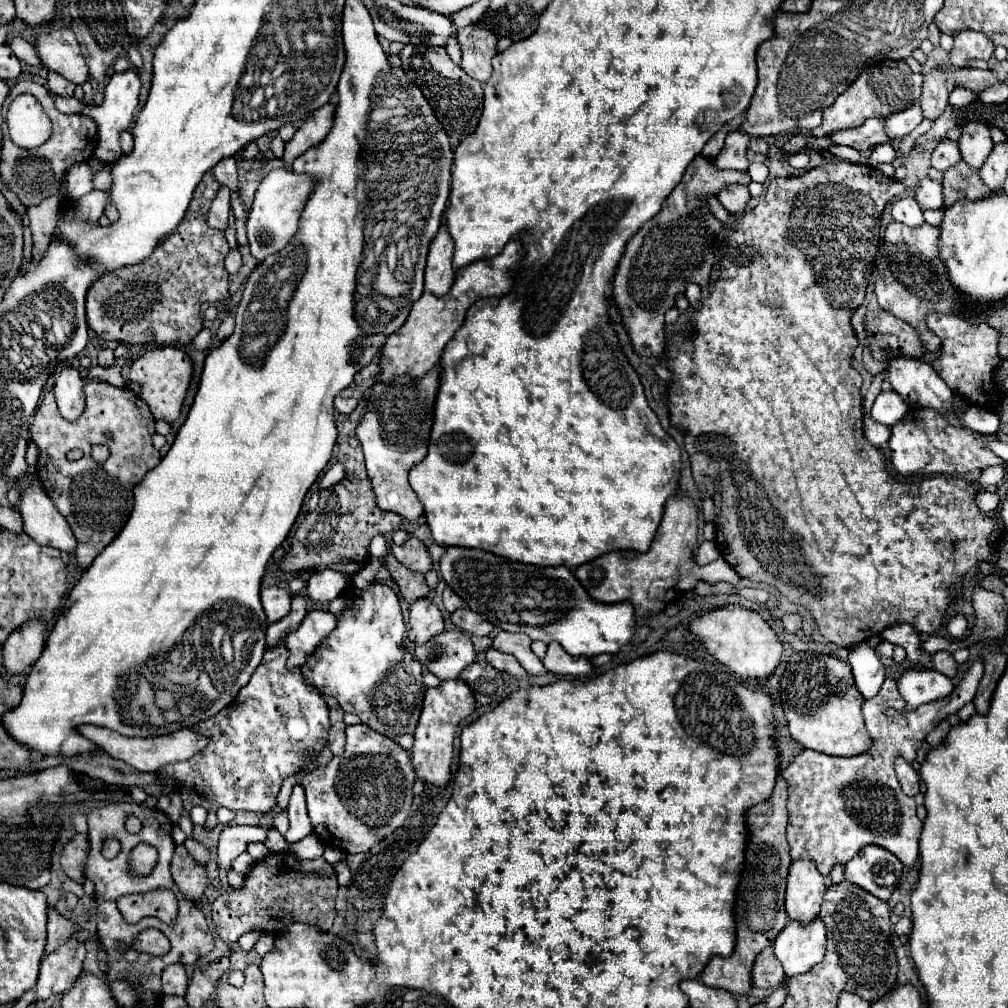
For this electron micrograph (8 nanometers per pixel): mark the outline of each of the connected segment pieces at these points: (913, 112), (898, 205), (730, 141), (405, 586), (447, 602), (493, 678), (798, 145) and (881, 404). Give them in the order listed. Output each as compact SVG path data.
M915 102L911 108L885 118L885 132L889 132L891 140L901 140L903 136L911 134L923 122L923 118L921 102Z
M913 196L895 200L891 204L891 216L895 222L901 222L905 226L919 226L923 222L923 212Z
M733 130L727 140L725 140L725 146L723 150L719 152L719 156L713 160L713 166L715 168L721 168L721 170L747 170L749 168L749 162L747 162L747 144L749 144L749 136L739 132L739 130Z
M387 554L383 558L383 566L391 572L393 582L399 586L399 594L407 600L407 602L415 602L419 598L427 598L431 588L425 582L425 576L419 572L409 570L407 566L403 566L401 562L397 562L397 558L393 554Z
M445 588L443 590L443 606L445 606L447 612L455 612L457 608L463 606L463 602L461 602L461 598L451 588Z
M475 662L469 668L465 668L459 678L471 688L479 706L491 706L493 702L499 702L503 696L501 672L497 672L489 664Z
M796 135L783 146L783 151L787 154L797 153L806 146L806 143L804 135Z
M893 390L881 392L873 404L873 410L871 410L871 416L877 422L887 424L887 426L897 424L905 414L907 414L907 404Z

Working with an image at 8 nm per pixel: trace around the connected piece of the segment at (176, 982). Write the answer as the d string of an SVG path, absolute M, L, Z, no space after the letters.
M173 964L163 970L161 974L163 992L167 996L185 996L187 992L187 972L181 964Z

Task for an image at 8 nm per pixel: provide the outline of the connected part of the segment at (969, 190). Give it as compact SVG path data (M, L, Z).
M963 160L945 172L945 178L943 178L941 184L943 184L945 206L951 206L961 198L979 200L979 198L983 198L983 196L987 196L991 192L981 182L977 170L969 168L969 164L965 164Z

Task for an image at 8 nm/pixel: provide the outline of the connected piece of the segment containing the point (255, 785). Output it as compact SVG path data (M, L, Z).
M285 646L267 648L263 662L257 666L257 672L253 672L253 680L249 680L249 684L241 688L237 700L227 710L219 712L217 716L197 726L197 732L209 740L207 746L185 762L169 764L167 768L157 770L157 776L173 778L179 782L181 788L195 790L195 792L181 792L183 806L187 808L187 812L193 806L203 806L207 810L217 810L223 806L229 810L265 814L275 808L283 780L299 772L305 772L307 764L317 760L317 754L327 744L327 734L331 728L329 708L319 690L305 684L301 672L289 672L285 668L287 656L289 650Z

